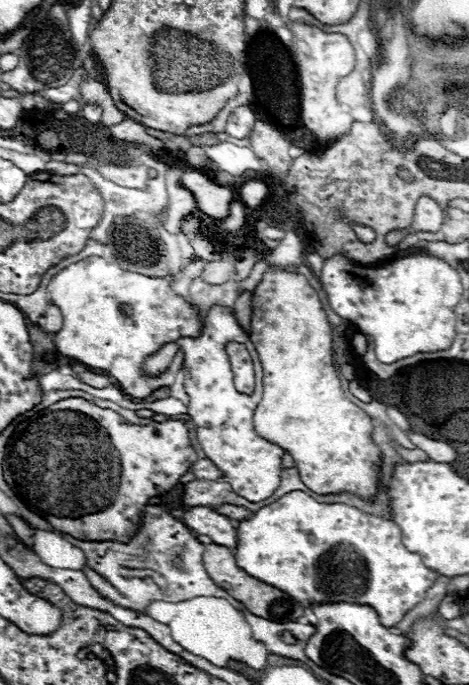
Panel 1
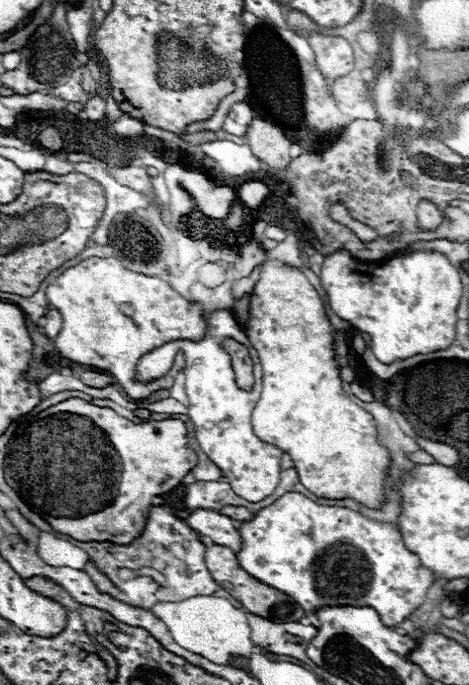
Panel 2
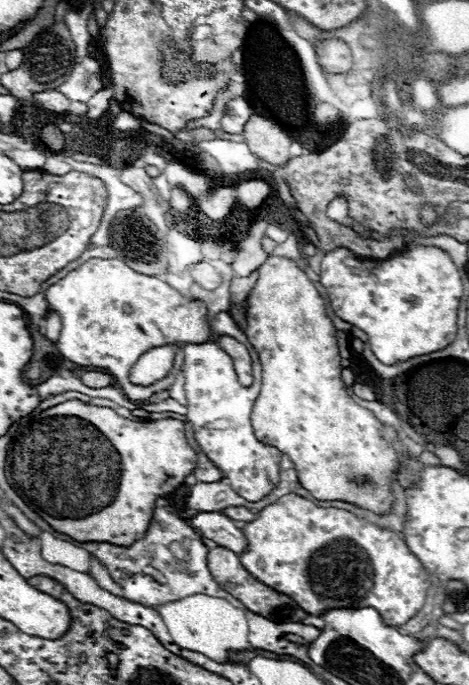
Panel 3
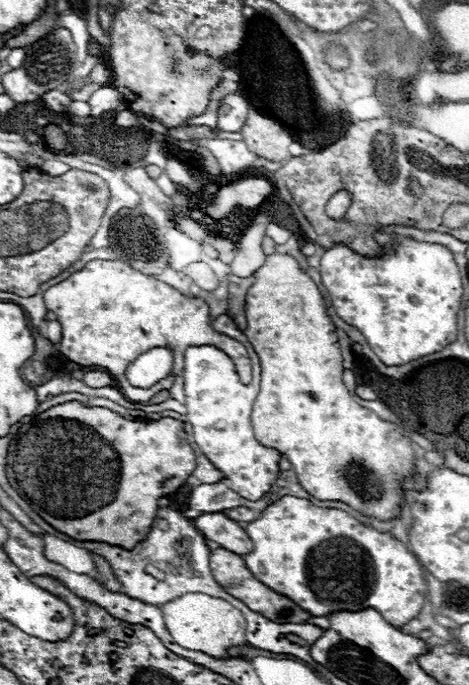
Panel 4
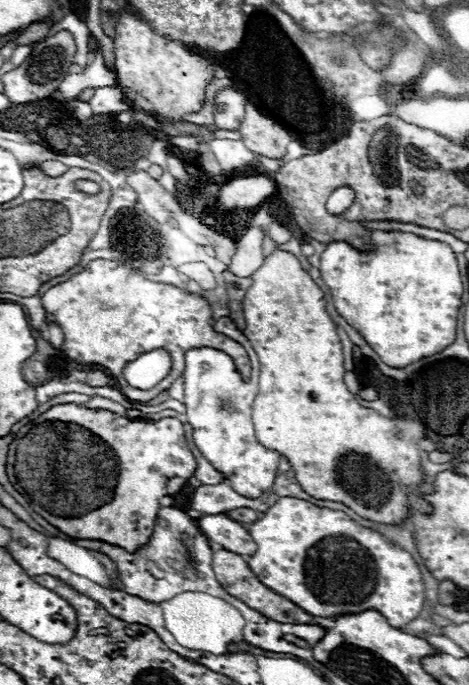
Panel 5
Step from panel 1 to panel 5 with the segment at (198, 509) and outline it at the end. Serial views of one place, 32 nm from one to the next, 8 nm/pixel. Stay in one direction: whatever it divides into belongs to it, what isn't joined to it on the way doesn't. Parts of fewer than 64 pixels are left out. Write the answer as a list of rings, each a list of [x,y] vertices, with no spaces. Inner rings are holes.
[[[206,514],[196,522],[208,540],[222,544],[226,550],[242,556],[256,552],[256,544],[252,542],[248,530],[242,528],[236,520],[230,520],[226,514]]]

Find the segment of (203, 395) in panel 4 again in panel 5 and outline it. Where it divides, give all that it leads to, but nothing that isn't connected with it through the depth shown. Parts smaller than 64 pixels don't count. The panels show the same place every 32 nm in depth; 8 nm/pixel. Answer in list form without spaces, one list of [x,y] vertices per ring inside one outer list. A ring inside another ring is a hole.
[[[228,316],[218,318],[214,322],[214,330],[230,336],[246,348],[252,362],[252,374],[248,382],[242,382],[234,360],[222,350],[190,348],[186,352],[186,368],[182,374],[186,390],[186,418],[194,428],[194,444],[198,446],[202,456],[226,476],[226,480],[238,494],[256,500],[274,484],[280,462],[280,454],[276,450],[266,450],[254,436],[252,404],[258,394],[260,364],[248,338],[236,328],[236,324]]]

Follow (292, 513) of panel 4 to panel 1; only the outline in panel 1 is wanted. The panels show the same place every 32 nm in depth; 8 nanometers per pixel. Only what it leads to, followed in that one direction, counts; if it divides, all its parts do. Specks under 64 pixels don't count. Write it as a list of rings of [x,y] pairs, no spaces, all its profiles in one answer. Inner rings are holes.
[[[300,490],[290,492],[276,502],[252,512],[252,518],[240,520],[236,526],[236,536],[238,544],[232,550],[236,564],[254,578],[284,590],[302,606],[308,606],[310,600],[368,604],[378,612],[378,618],[384,626],[394,626],[400,622],[404,612],[424,600],[426,590],[440,576],[436,570],[426,568],[418,554],[404,548],[396,522],[366,514],[346,504],[320,504]]]

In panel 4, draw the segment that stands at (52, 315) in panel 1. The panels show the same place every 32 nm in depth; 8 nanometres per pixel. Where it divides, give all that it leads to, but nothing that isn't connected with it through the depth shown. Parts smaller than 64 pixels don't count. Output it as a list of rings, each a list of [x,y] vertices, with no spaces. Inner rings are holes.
[[[56,318],[46,320],[46,338],[48,338],[54,346],[58,346],[58,342],[60,342],[60,338],[62,338],[62,330],[60,330],[60,322],[58,322]]]

